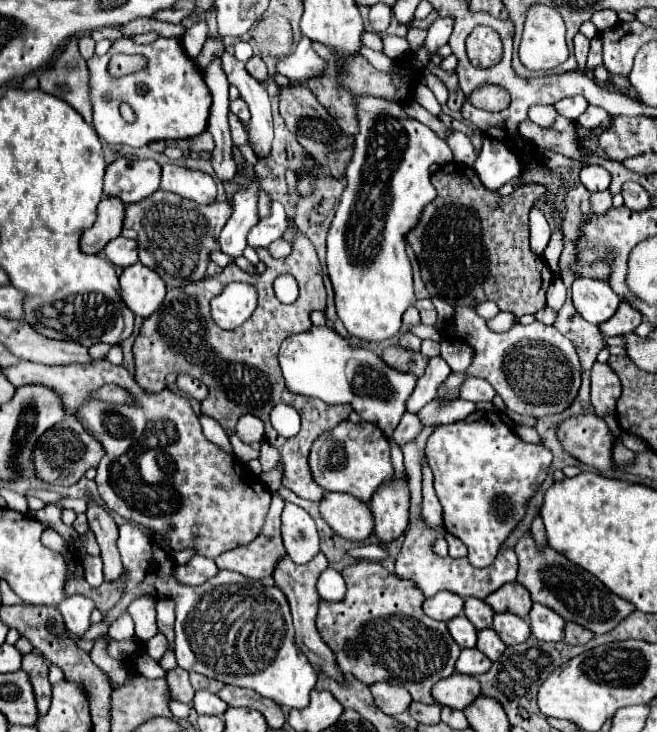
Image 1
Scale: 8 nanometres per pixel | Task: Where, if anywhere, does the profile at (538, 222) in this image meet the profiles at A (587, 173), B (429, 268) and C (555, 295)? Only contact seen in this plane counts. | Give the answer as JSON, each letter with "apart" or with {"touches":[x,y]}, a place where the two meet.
{"A":"apart","B":{"touches":[528,236]},"C":"apart"}

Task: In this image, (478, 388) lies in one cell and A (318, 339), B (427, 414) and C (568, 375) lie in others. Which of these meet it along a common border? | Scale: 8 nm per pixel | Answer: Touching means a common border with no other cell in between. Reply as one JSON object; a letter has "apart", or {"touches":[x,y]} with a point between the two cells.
{"A":"apart","B":{"touches":[467,399]},"C":{"touches":[480,378]}}

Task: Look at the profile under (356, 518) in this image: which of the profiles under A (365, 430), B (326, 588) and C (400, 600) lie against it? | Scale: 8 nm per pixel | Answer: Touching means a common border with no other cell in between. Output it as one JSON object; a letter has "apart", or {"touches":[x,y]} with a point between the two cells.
{"A":{"touches":[347,493]},"B":"apart","C":"apart"}

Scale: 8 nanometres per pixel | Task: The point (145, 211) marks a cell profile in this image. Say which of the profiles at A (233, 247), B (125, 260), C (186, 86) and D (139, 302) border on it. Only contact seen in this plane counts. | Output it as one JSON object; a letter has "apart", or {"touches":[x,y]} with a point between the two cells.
{"A":{"touches":[222,228]},"B":{"touches":[137,250]},"C":"apart","D":{"touches":[155,272]}}

